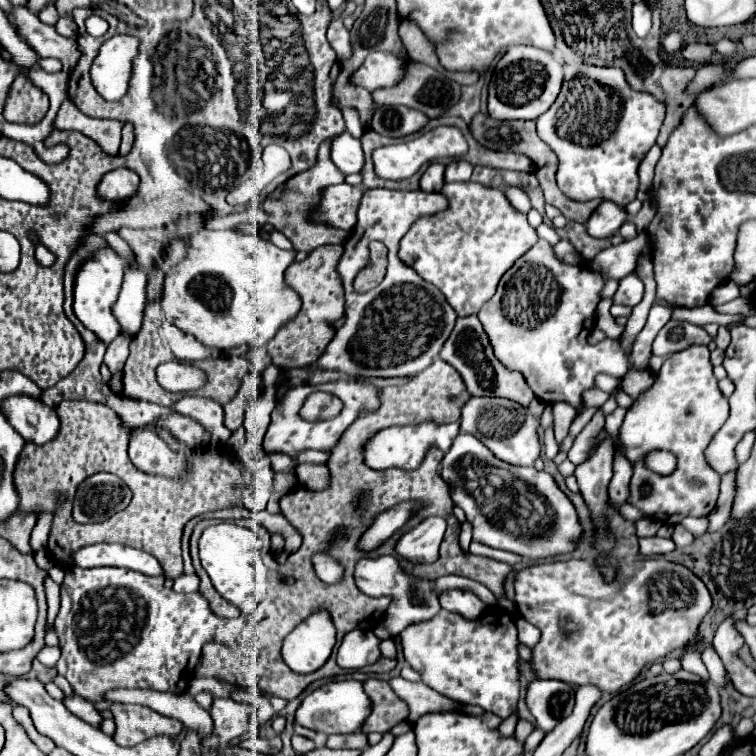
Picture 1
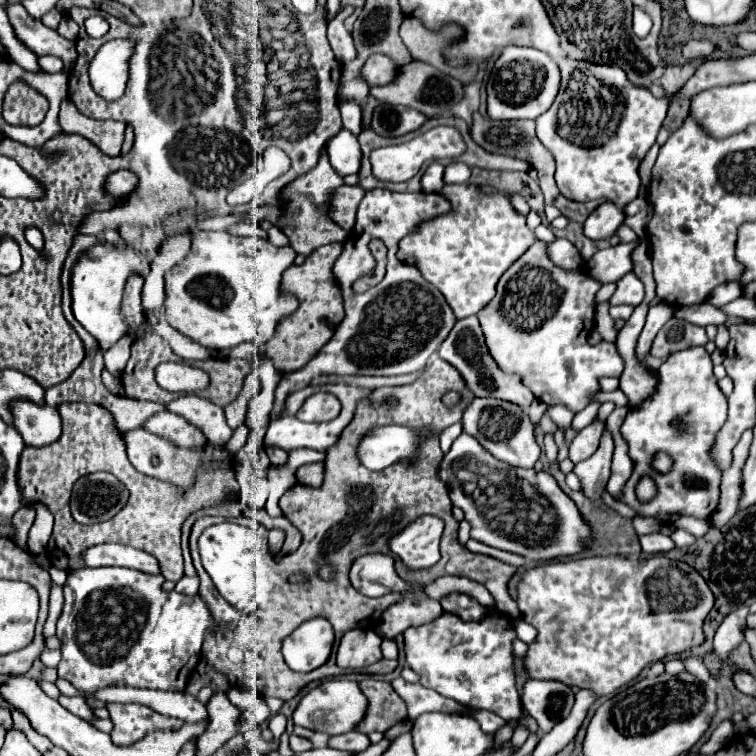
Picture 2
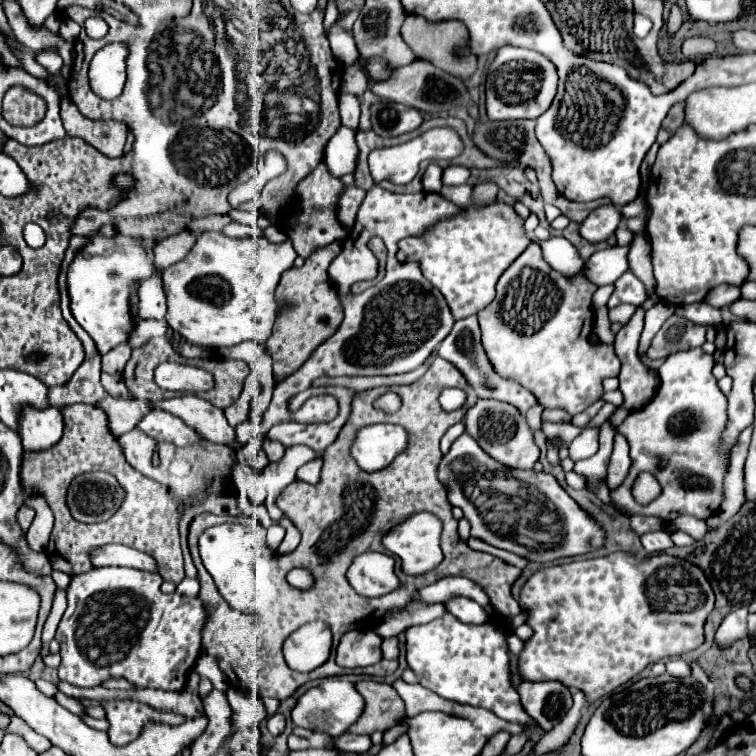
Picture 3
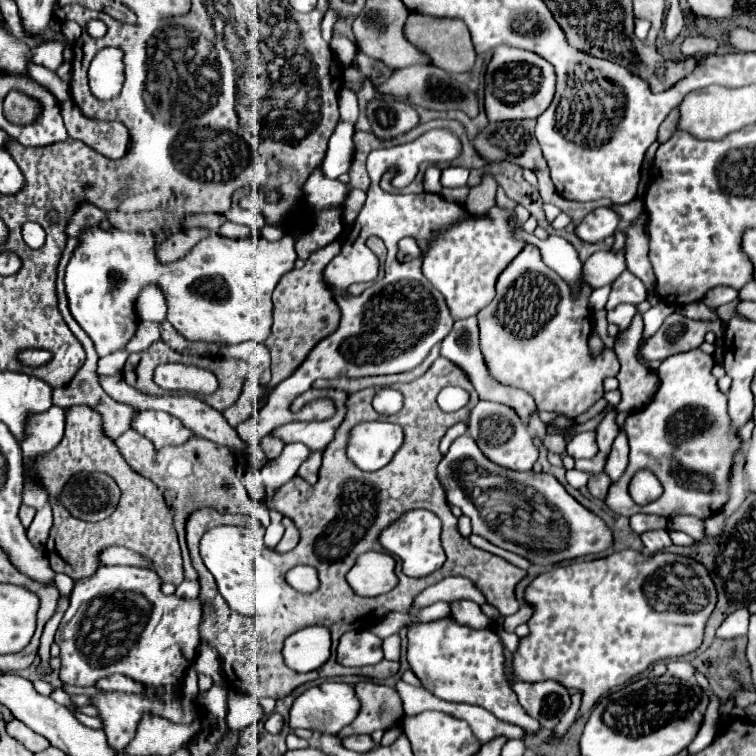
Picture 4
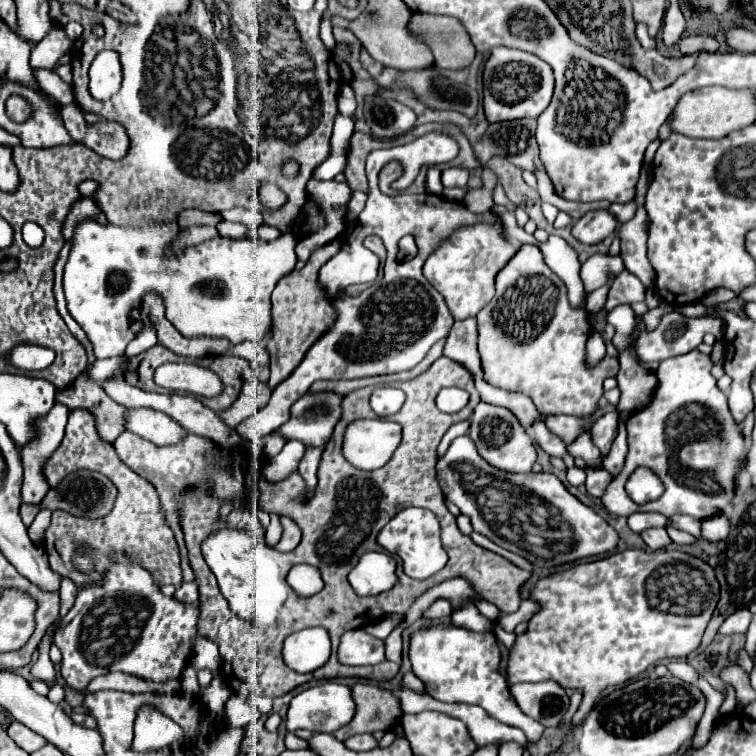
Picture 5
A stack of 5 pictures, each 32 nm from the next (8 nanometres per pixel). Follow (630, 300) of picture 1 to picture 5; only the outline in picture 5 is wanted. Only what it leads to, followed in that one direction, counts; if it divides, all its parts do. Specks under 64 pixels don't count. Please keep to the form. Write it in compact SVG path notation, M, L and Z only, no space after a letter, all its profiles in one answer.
M624 270L622 276L616 278L616 284L610 288L610 296L608 296L608 310L612 310L618 304L632 304L632 302L642 302L644 300L644 284L630 274L628 270Z

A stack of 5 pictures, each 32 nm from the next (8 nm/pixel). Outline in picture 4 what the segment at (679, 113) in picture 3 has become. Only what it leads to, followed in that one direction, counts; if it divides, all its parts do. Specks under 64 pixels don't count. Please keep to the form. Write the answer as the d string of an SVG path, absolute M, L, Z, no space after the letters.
M674 108L674 110L668 114L668 118L666 118L659 127L658 142L660 142L660 144L666 142L666 140L678 130L678 120L680 120L680 112L678 112L678 108Z

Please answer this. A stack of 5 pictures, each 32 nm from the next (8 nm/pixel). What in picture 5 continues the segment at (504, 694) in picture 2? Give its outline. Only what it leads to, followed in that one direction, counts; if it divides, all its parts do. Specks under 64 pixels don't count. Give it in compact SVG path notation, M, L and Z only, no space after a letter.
M454 624L424 626L410 634L408 658L412 662L412 672L424 682L430 696L436 696L442 702L478 704L488 710L492 718L524 730L530 742L536 742L542 736L544 726L518 708L514 696L510 694L510 686L500 672L502 654L496 634L472 632Z

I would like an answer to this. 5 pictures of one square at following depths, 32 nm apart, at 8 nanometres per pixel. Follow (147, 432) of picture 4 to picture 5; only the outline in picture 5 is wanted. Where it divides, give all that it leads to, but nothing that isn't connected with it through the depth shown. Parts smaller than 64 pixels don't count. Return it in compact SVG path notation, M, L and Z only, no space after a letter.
M130 408L126 428L158 446L176 444L186 436L186 430L176 420L150 408Z

